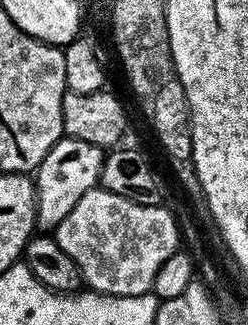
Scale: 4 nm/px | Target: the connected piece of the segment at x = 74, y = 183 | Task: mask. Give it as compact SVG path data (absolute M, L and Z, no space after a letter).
M65 136L43 158L35 173L35 191L37 194L36 227L41 230L55 230L71 210L75 210L75 202L83 198L92 188L98 187L101 178L101 167L106 153L91 142L83 142L79 138Z

